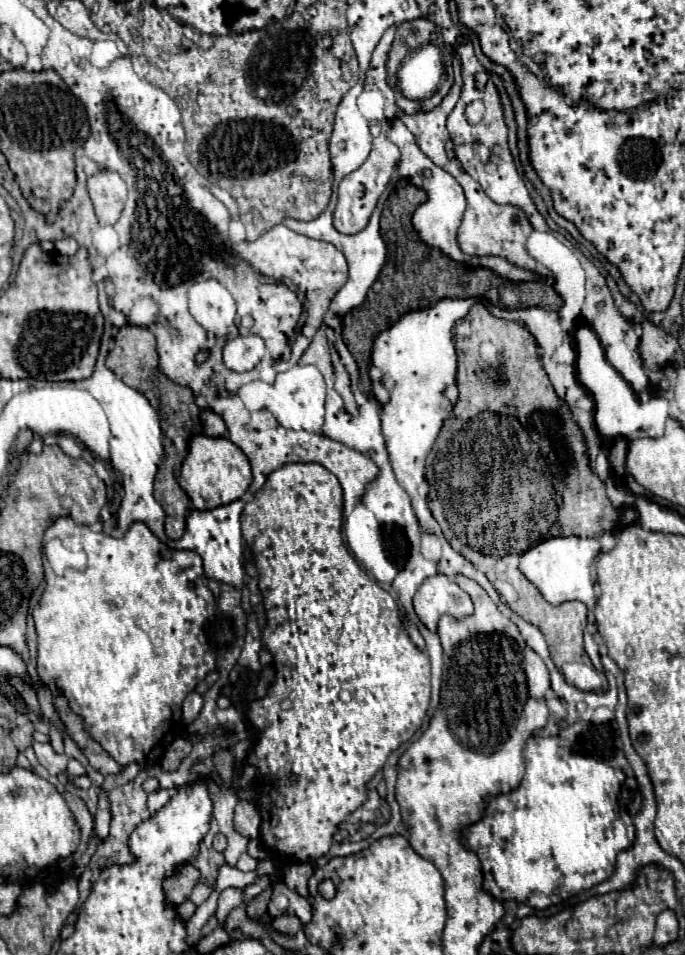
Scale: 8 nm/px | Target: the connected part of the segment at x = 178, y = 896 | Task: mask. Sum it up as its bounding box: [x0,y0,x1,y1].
[164,864,200,906]

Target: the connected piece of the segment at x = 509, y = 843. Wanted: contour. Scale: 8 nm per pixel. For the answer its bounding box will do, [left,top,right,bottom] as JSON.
[462,736,634,908]

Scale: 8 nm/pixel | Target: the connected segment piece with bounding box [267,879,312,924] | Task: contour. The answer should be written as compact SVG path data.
M279 879L273 887L267 912L272 918L276 918L280 914L296 914L302 924L308 924L312 920L310 900L296 896L296 892L292 892L282 879Z

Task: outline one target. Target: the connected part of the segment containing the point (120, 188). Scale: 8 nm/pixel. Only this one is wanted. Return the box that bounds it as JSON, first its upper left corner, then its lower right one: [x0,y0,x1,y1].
[88,172,126,226]

